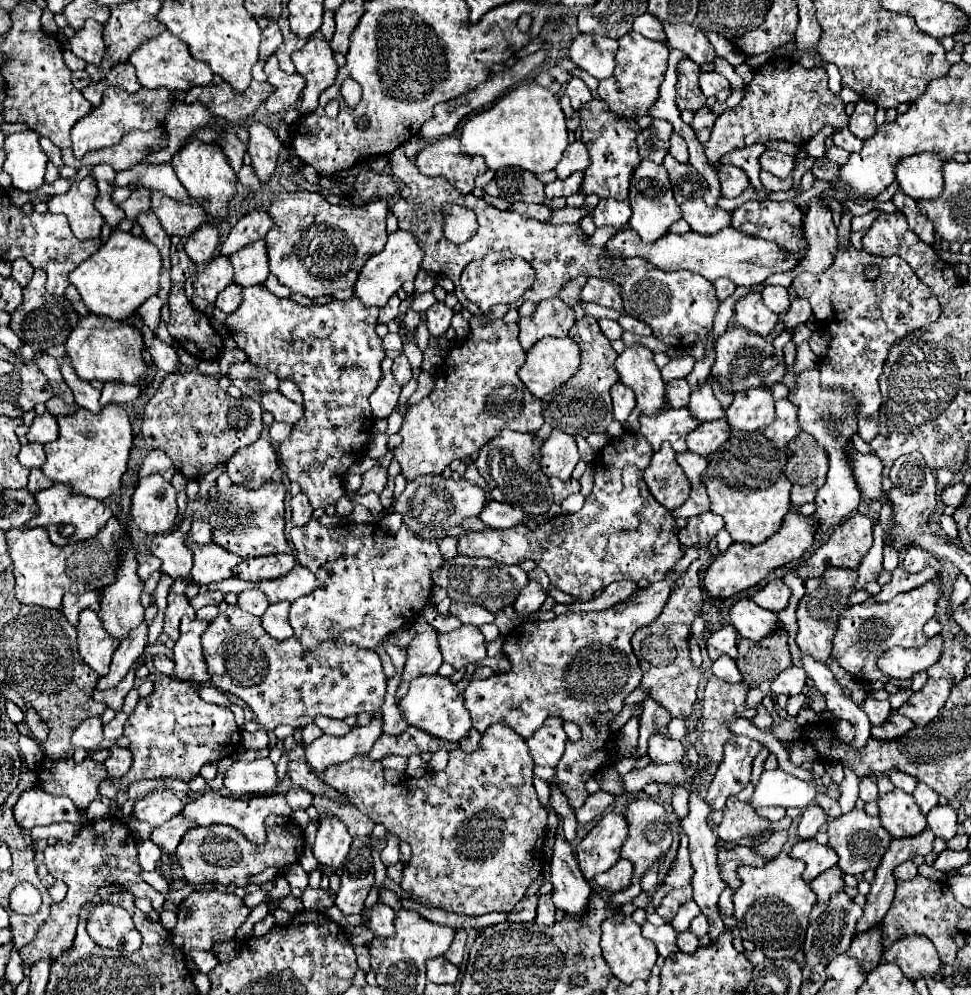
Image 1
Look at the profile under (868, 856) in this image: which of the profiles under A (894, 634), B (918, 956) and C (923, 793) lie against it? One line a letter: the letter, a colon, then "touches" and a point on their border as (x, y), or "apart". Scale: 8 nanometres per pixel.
A: apart
B: apart
C: apart

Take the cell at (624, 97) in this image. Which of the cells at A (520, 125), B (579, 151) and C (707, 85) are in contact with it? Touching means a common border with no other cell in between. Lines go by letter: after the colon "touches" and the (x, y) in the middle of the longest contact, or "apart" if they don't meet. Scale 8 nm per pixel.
A: apart
B: apart
C: apart

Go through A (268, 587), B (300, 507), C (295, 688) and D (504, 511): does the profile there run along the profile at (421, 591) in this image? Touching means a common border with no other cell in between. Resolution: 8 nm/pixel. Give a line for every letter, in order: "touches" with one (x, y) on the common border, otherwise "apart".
A: touches (313, 573)
B: touches (303, 525)
C: touches (334, 639)
D: apart

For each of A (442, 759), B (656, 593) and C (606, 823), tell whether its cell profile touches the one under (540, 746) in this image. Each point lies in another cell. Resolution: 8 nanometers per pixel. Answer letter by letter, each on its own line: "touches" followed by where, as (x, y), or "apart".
A: apart
B: touches (543, 724)
C: apart

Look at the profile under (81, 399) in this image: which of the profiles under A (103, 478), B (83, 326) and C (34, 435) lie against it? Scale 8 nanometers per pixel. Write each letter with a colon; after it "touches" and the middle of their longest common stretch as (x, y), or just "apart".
A: touches (89, 410)
B: touches (75, 371)
C: apart

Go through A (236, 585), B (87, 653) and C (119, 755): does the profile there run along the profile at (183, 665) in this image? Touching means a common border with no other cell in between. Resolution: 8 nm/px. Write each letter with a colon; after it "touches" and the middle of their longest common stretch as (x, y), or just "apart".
A: apart
B: apart
C: apart

